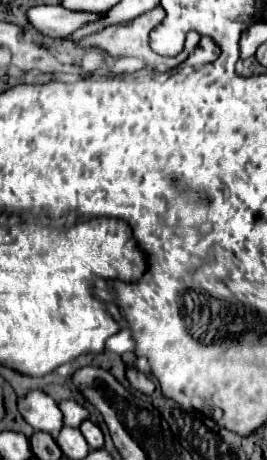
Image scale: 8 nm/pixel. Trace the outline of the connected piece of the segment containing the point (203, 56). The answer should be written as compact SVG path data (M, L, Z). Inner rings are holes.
M202 37L198 47L194 49L194 53L188 57L190 61L190 67L196 67L196 65L206 65L206 63L212 63L220 57L220 47L218 43L212 39L212 37Z

